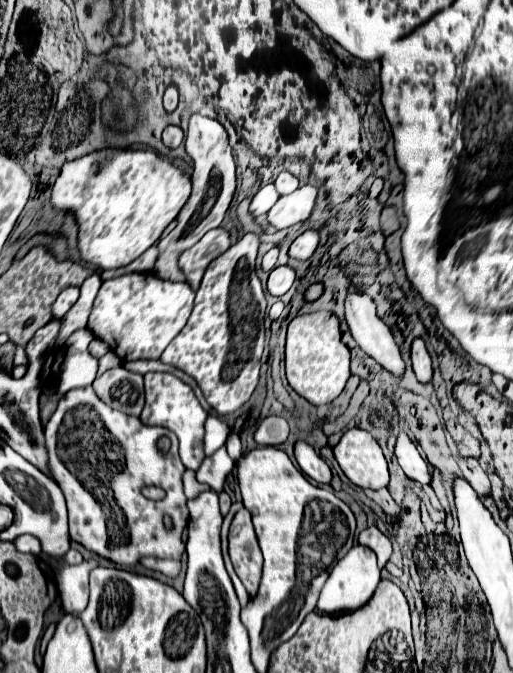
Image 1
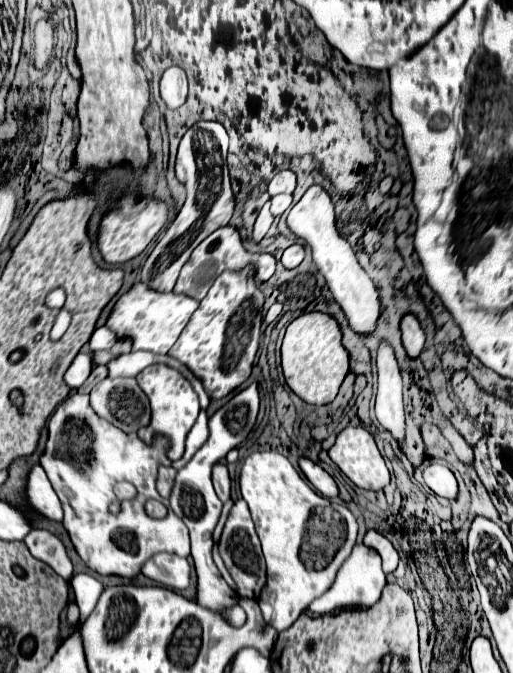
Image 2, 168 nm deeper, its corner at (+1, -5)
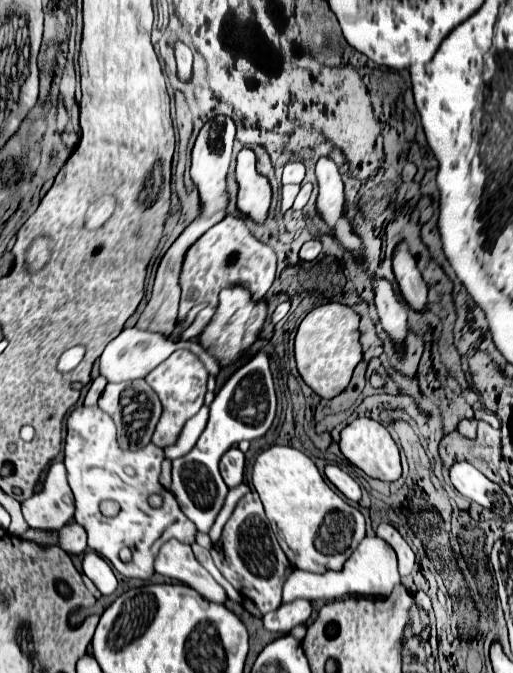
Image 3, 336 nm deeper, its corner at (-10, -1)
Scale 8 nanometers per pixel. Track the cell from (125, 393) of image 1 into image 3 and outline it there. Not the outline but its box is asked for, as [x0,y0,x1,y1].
[99,379,163,449]

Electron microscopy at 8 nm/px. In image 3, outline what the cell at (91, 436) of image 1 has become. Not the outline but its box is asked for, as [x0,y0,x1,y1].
[65,405,197,579]

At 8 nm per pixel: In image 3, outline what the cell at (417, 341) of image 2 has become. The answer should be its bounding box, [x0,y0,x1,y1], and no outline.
[393,243,427,313]

